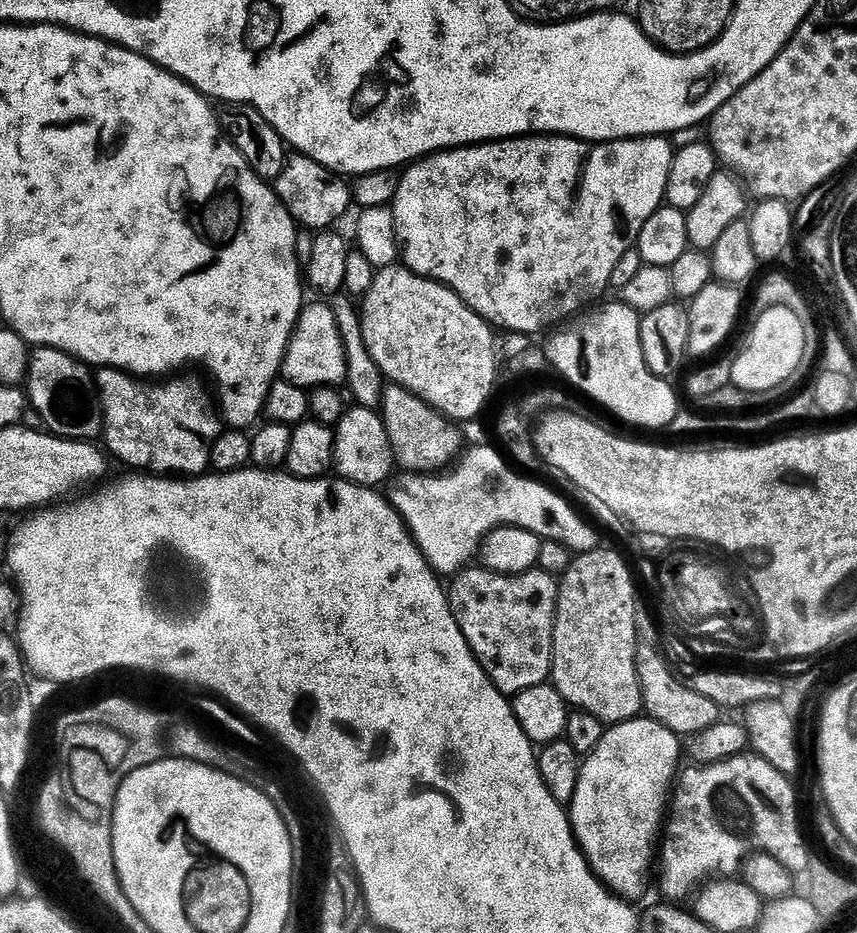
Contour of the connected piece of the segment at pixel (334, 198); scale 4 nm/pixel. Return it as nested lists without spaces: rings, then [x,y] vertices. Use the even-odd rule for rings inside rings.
[[[299,154],[289,155],[284,163],[282,174],[274,181],[277,198],[286,206],[297,225],[315,230],[328,230],[343,218],[348,207],[353,207],[352,190],[349,181],[343,175],[331,172],[326,166],[314,162],[314,158]]]

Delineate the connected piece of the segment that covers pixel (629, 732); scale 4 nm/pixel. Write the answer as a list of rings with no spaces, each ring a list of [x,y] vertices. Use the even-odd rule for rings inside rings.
[[[626,720],[622,724],[611,725],[605,731],[602,742],[598,742],[596,749],[580,766],[580,783],[570,805],[573,833],[593,872],[600,877],[600,883],[628,902],[636,902],[643,894],[644,887],[648,884],[652,859],[655,856],[657,859],[658,856],[658,841],[666,820],[670,793],[681,767],[679,743],[681,744],[681,741],[676,733],[662,726],[657,720]]]

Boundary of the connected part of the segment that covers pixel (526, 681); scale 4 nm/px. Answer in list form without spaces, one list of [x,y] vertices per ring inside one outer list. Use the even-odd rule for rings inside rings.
[[[483,566],[465,567],[451,577],[447,589],[448,605],[454,618],[490,682],[504,696],[516,697],[522,690],[549,683],[552,675],[552,647],[556,625],[556,600],[560,597],[557,577],[539,570],[509,574],[491,572]]]

